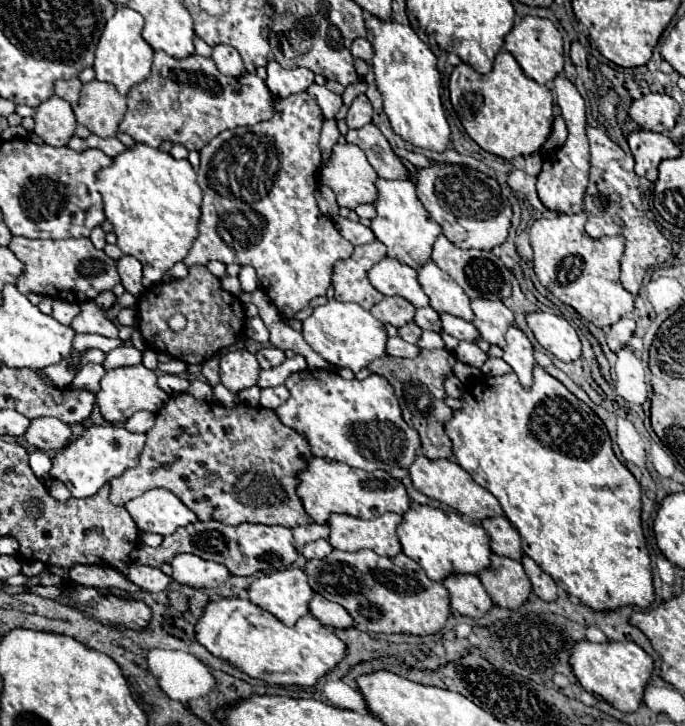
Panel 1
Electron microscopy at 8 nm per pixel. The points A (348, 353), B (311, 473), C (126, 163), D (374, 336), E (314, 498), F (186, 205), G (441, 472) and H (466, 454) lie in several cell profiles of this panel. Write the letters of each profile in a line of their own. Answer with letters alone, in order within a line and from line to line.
A D
B E
C F
G
H

